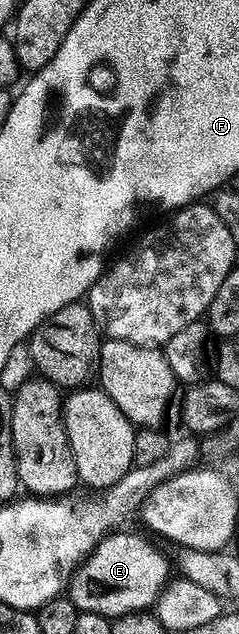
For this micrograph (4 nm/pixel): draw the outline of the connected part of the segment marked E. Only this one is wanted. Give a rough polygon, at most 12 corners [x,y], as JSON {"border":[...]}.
{"border":[[116,530],[70,581],[80,612],[148,611],[167,560],[145,537]]}

